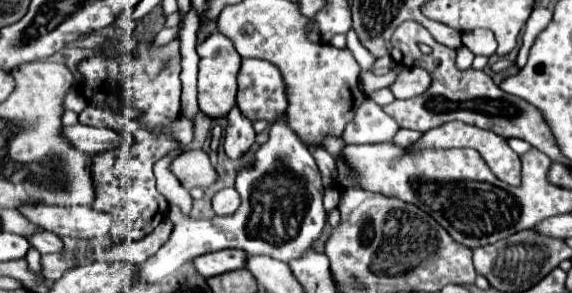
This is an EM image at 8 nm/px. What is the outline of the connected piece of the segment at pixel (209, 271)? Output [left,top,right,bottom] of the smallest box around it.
[193,249,247,277]

